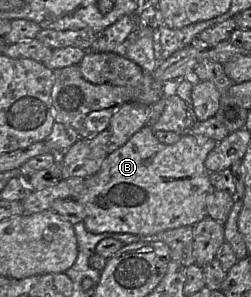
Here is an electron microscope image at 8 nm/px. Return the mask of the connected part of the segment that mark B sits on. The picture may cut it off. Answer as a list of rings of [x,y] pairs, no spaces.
[[[179,80],[168,81],[163,85],[163,97],[151,105],[148,124],[136,132],[124,145],[113,147],[99,171],[86,177],[81,195],[76,199],[86,211],[83,220],[87,231],[100,233],[130,233],[135,235],[153,235],[169,229],[194,226],[207,216],[205,199],[212,183],[210,172],[205,166],[208,154],[215,148],[217,141],[203,135],[185,134],[174,144],[161,143],[153,130],[153,125],[161,116],[165,99],[175,94]]]

